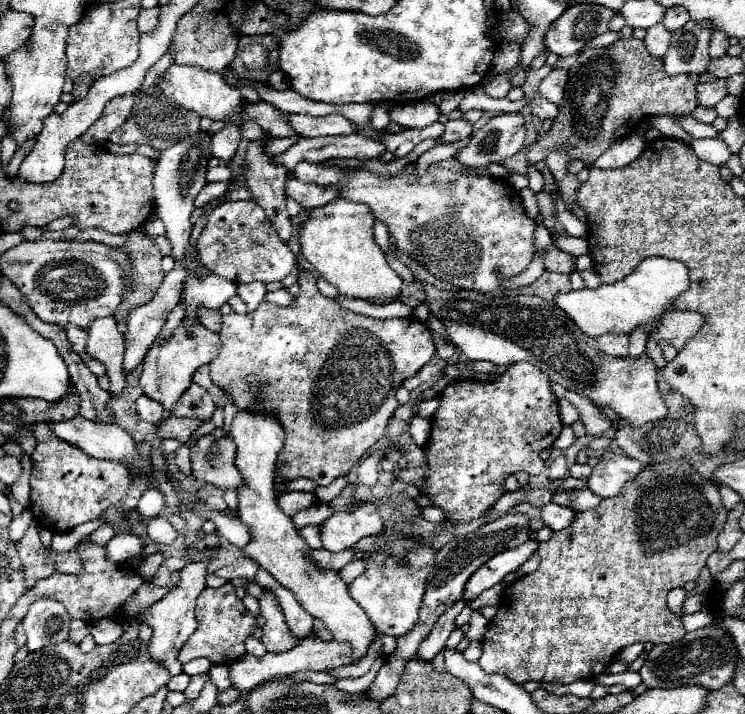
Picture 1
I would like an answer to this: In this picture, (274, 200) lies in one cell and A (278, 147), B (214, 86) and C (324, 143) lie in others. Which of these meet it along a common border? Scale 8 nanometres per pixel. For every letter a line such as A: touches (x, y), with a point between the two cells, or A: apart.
A: touches (264, 151)
B: apart
C: touches (278, 165)

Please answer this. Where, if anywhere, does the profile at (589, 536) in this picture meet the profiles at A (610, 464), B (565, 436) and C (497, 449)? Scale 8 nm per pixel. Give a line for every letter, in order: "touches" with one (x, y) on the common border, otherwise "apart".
A: touches (626, 485)
B: apart
C: apart

